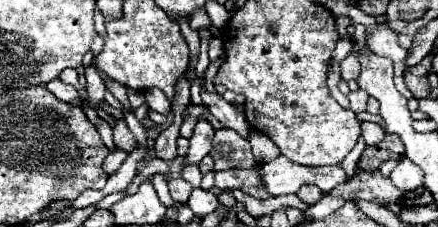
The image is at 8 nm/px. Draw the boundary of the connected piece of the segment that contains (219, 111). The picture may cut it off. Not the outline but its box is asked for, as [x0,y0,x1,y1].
[201,88,249,138]

